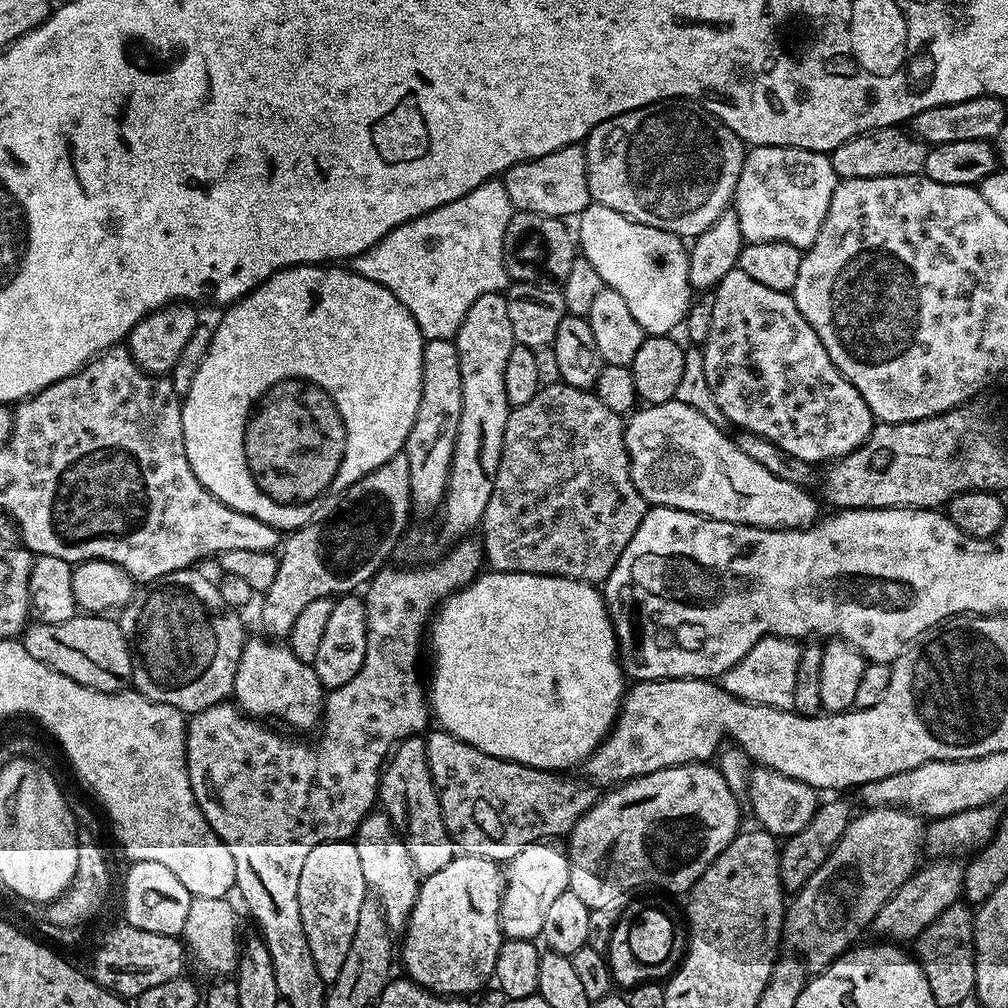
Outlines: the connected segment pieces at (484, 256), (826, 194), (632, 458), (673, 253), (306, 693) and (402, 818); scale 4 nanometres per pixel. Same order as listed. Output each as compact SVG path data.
M503 179L487 180L482 182L482 186L474 186L470 194L462 194L462 198L446 202L446 206L438 206L390 230L390 234L386 234L386 238L378 241L373 248L352 257L350 267L362 278L370 278L386 286L386 290L390 290L390 294L394 294L394 298L410 310L425 341L452 340L462 326L466 310L470 310L482 294L503 293L510 283L504 265L504 235L513 211Z
M752 146L747 149L742 174L738 174L738 186L734 197L734 211L738 214L738 226L742 226L742 234L747 243L754 242L790 242L790 246L806 250L818 238L818 230L822 230L822 222L826 222L826 210L830 210L830 198L834 198L834 190L838 183L838 177L832 165L831 155L822 152L811 152L801 148L783 148L782 146Z
M674 399L667 400L661 404L649 404L641 407L641 409L641 412L638 412L639 410L633 411L627 417L624 426L624 441L628 451L628 461L630 462L630 478L638 490L638 494L642 494L642 498L647 500L649 505L662 508L677 508L678 510L693 512L699 516L710 516L712 519L721 520L722 522L749 524L759 528L809 528L816 523L818 519L816 500L808 493L811 491L807 487L794 482L786 482L786 478L778 478L775 474L770 474L770 470L766 470L766 466L762 466L762 462L754 462L754 458L750 458L750 454L742 454L742 450L736 445L735 439L731 435L727 436L723 432L725 429L721 425L710 422L710 418L706 418L706 414L698 414L698 410L694 410L694 406L683 404Z
M595 202L578 217L579 251L598 270L605 288L618 290L645 334L667 336L684 320L694 289L688 282L689 249L681 237L634 222Z
M249 635L245 639L238 670L234 674L232 696L235 703L249 718L281 720L292 728L315 729L322 719L326 695L318 674L310 664L295 656L287 643L260 636Z
M423 735L407 736L401 744L393 748L392 755L388 757L380 774L378 797L379 807L388 813L392 827L406 846L410 862L421 877L442 870L442 866L446 866L446 862L450 862L458 852L442 818L442 806L438 802L430 766L426 762L424 741Z

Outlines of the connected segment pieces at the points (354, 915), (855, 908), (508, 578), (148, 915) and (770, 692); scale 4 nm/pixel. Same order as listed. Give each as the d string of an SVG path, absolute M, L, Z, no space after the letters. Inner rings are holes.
M351 839L327 840L314 846L314 850L306 854L302 875L298 877L298 914L302 918L306 942L310 942L310 954L314 954L314 966L318 966L318 974L326 982L336 980L346 963L346 953L350 951L350 942L354 942L354 930L358 926L358 913L368 895L368 883L362 874L362 862L358 859L358 850Z
M868 808L864 810L861 816L860 813L853 815L852 821L846 826L846 834L833 846L832 853L828 855L826 862L822 862L822 866L818 870L814 870L812 877L800 887L799 892L791 897L790 903L787 905L784 913L783 943L787 945L787 947L789 944L790 947L797 948L797 950L801 952L799 955L803 957L807 967L811 969L813 973L824 971L828 965L833 964L837 958L849 951L849 949L861 939L861 937L859 938L860 931L862 931L863 928L864 930L867 929L869 925L871 925L872 919L874 919L875 915L882 909L882 906L886 904L887 900L916 872L918 865L921 863L920 856L922 857L925 827L925 821L917 816L915 812L909 812L906 808Z
M485 571L476 577L471 584L452 593L439 608L430 621L430 644L436 655L436 665L432 668L430 680L430 712L443 731L457 736L462 742L474 746L491 756L503 760L513 760L531 768L545 770L562 770L583 765L594 749L607 738L616 723L616 716L626 691L626 673L618 655L616 642L616 625L608 613L604 593L597 585L588 584L585 580L571 580L565 576L539 576L525 572Z
M133 860L127 865L128 873L124 876L124 917L123 919L134 925L138 930L146 930L163 936L179 937L183 933L186 924L186 914L190 912L190 906L194 897L178 877L167 866L161 866L159 862L142 862Z
M763 636L746 655L722 677L722 687L732 696L751 704L771 708L792 708L794 678L798 678L798 658L801 645L784 636Z

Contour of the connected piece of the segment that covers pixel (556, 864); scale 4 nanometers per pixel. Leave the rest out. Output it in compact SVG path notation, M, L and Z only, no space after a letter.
M556 842L526 846L504 868L504 897L500 907L500 930L509 940L535 941L540 936L550 905L563 892L569 891L570 866L568 853Z

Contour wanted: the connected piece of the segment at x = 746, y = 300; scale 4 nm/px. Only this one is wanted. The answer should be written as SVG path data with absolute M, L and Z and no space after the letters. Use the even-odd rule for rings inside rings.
M735 268L730 270L730 274L726 274L726 278L722 278L720 284L716 285L714 295L716 295L716 301L712 304L712 321L708 324L708 341L702 344L702 348L706 353L706 367L708 369L706 382L710 386L710 394L714 394L714 402L718 406L718 410L722 410L724 419L729 425L731 423L737 424L735 426L737 429L753 432L755 436L766 438L774 446L782 449L787 456L802 458L807 464L815 466L840 460L858 446L862 446L862 442L866 442L866 438L872 433L874 427L874 417L870 406L866 406L862 394L858 394L856 387L842 375L838 366L834 366L830 354L826 354L826 346L822 346L822 342L818 338L818 334L814 334L810 322L806 322L806 318L802 318L798 306L792 301L789 293L769 290L767 286L754 282L754 278L742 274L740 268Z

